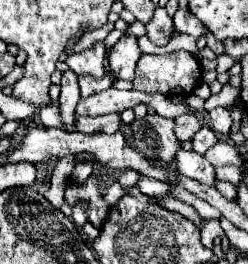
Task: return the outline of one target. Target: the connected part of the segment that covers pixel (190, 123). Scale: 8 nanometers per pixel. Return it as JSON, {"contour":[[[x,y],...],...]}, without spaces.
{"contour":[[[181,115],[175,119],[175,135],[179,141],[191,141],[195,131],[199,131],[201,123],[193,115]]]}

